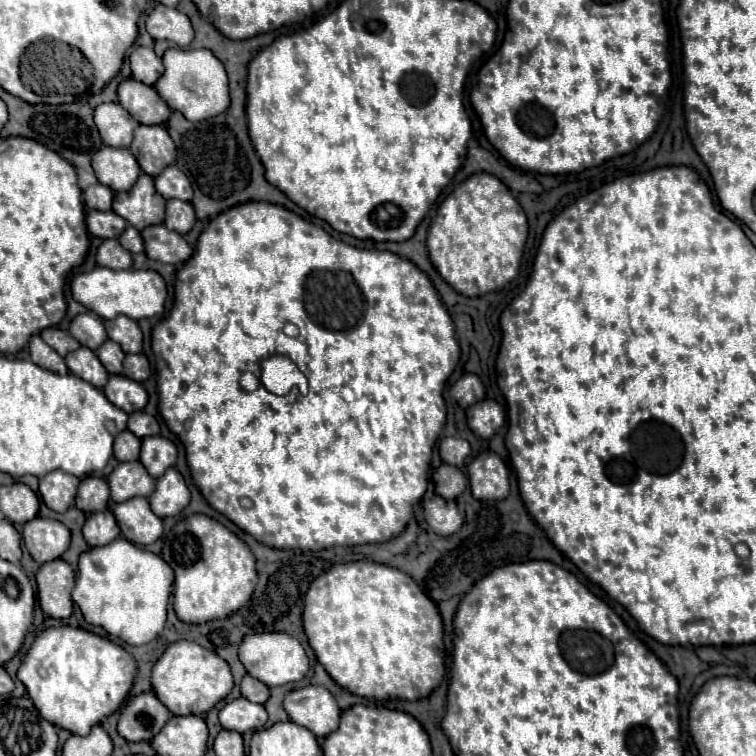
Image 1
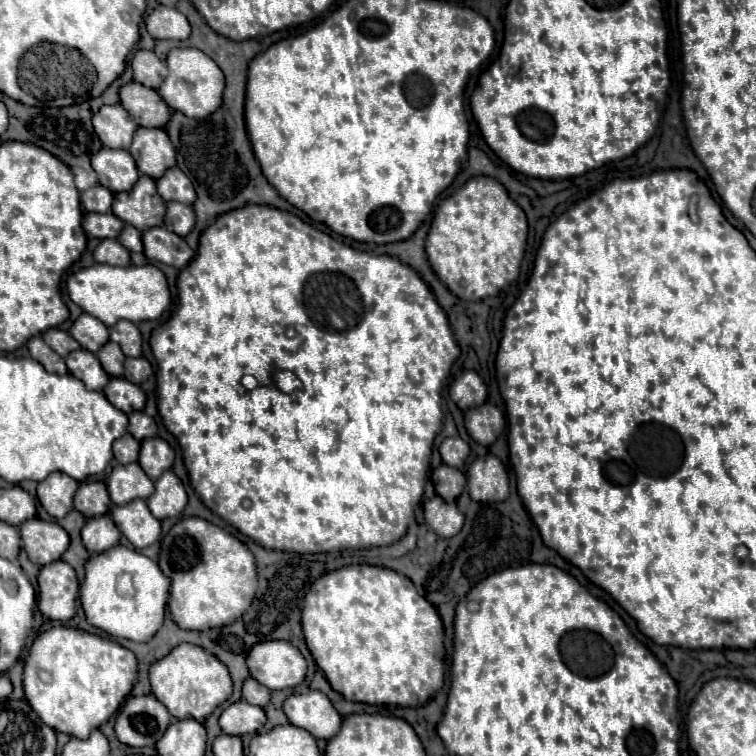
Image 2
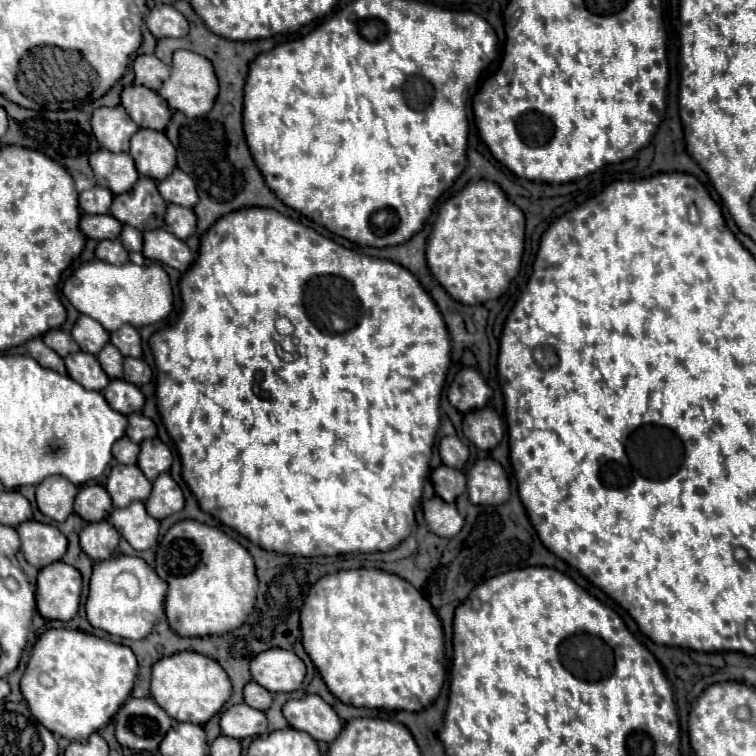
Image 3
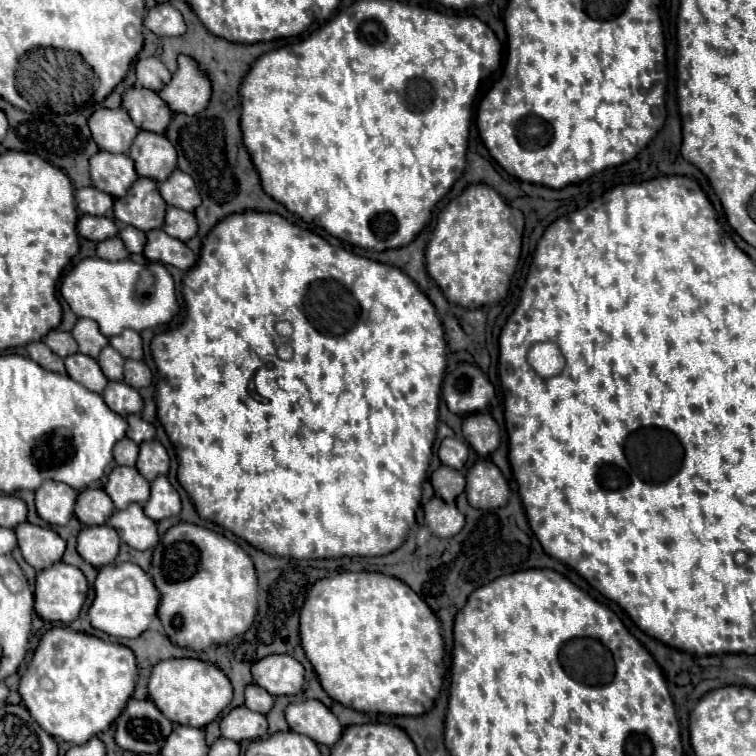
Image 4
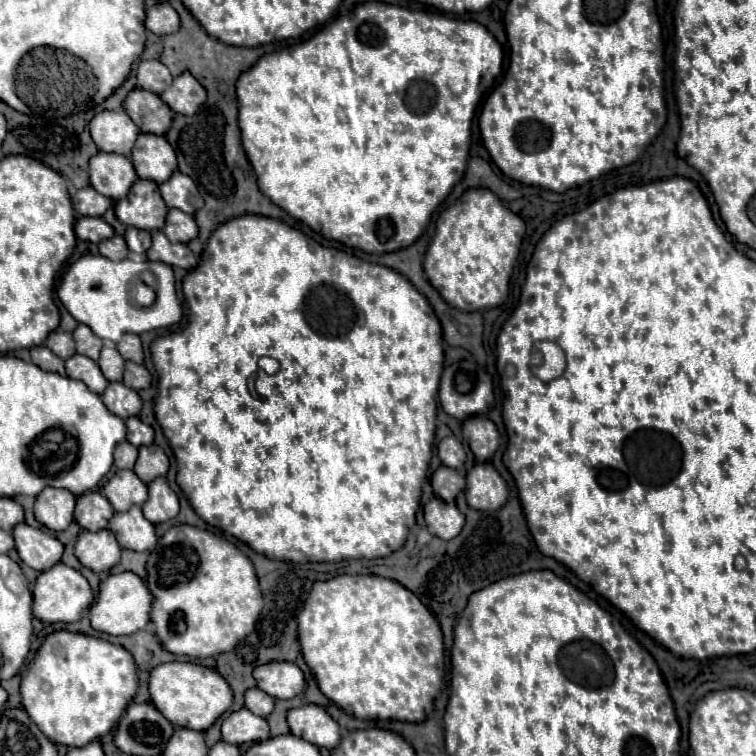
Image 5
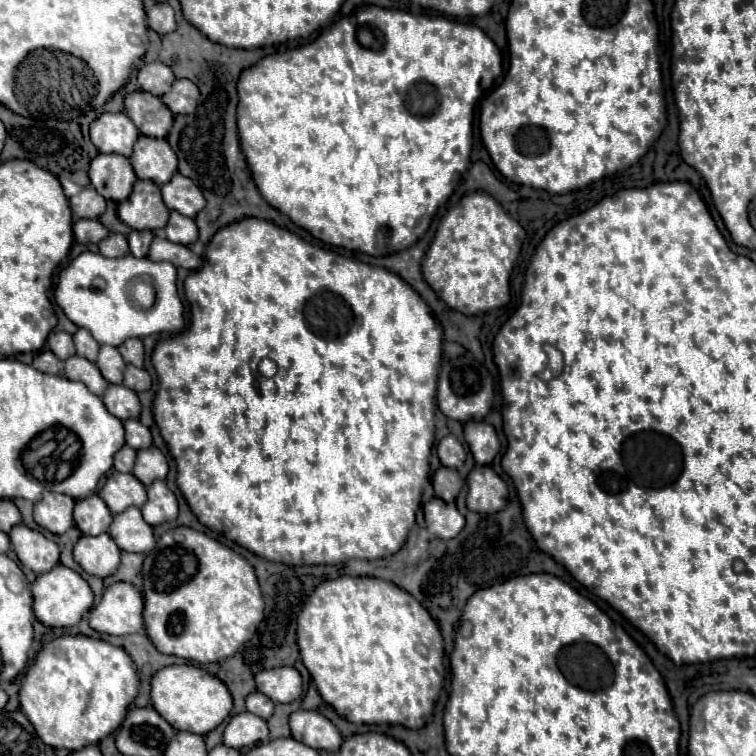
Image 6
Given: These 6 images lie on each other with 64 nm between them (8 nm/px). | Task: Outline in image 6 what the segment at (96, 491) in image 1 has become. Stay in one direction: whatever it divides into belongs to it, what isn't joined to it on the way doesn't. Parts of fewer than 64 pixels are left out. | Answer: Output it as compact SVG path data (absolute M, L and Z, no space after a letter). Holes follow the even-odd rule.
M92 494L82 500L76 500L74 520L82 534L98 536L108 530L108 526L112 522L112 512L98 494Z

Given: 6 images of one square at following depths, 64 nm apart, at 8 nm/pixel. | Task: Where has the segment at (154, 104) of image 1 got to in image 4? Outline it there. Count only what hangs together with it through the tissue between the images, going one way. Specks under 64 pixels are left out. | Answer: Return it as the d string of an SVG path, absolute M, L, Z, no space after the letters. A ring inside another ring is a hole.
M132 86L124 92L122 108L140 130L150 130L156 134L164 134L172 118L172 110L166 102L162 102L154 90L146 90L142 86Z

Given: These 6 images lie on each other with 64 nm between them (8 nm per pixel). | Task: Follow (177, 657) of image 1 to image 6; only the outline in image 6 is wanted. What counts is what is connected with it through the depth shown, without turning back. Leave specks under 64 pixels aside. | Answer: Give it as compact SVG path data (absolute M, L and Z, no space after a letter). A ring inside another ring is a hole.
M172 664L164 666L152 676L152 706L170 722L176 730L186 730L194 734L208 734L212 728L216 728L232 710L232 696L226 688L226 684L208 674L204 668L198 668L194 664Z

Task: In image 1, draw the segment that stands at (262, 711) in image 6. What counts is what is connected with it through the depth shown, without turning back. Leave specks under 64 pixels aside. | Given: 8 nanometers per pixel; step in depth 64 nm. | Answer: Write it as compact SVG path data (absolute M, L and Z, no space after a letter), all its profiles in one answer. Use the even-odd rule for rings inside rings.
M246 674L246 676L242 678L240 688L242 688L242 696L244 696L244 698L248 698L250 702L264 704L264 702L268 700L268 696L270 696L268 686L266 686L264 682L258 682L258 680L256 680L256 678L252 678L250 674Z

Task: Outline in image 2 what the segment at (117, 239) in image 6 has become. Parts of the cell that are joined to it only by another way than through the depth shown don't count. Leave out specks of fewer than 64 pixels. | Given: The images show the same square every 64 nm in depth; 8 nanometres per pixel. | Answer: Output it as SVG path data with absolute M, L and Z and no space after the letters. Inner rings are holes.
M102 240L94 250L94 260L110 266L128 266L130 252L118 240Z

